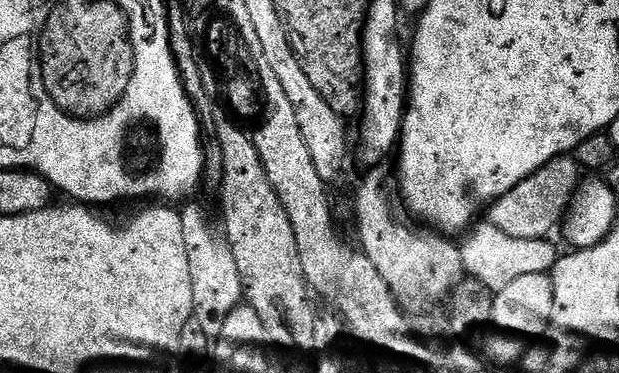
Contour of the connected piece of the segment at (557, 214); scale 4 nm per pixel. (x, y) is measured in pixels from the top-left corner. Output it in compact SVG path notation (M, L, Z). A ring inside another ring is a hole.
M559 157L550 160L545 166L539 168L533 174L525 177L513 190L505 193L490 205L488 221L497 226L513 238L529 238L530 240L546 239L549 232L562 223L563 215L567 211L568 202L581 179L581 170L572 157Z

